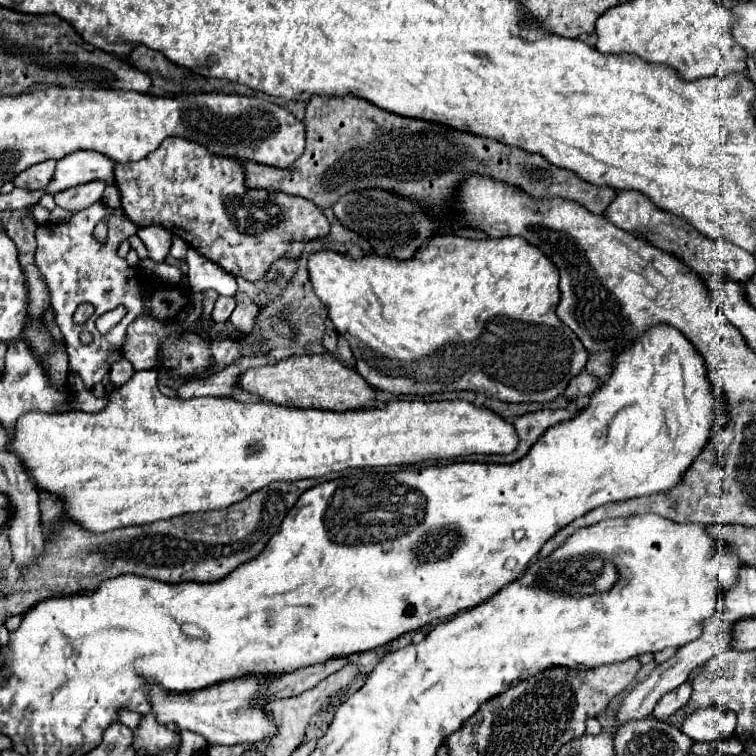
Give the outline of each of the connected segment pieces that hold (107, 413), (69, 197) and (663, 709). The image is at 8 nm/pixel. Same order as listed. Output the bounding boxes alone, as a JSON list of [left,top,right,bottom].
[[8,371,518,533],[54,181,106,211],[652,683,692,719]]

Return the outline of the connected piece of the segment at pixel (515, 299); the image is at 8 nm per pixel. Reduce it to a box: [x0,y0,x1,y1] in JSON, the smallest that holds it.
[308,233,588,403]

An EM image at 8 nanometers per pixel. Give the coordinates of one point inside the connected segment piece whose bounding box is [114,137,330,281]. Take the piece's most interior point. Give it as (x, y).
(204, 200)

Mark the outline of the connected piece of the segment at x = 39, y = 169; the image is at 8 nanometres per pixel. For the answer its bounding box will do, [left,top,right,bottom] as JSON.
[14,161,56,191]

